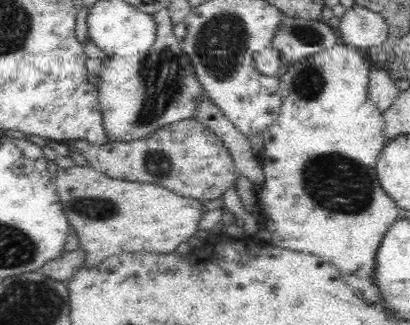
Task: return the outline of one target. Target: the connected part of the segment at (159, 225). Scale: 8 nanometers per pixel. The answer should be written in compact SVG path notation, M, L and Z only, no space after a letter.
M88 165L73 166L64 171L59 169L53 184L60 196L63 212L69 219L70 228L77 232L78 246L86 254L84 266L87 269L101 264L113 255L138 252L155 255L175 253L181 243L187 242L197 232L199 222L209 210L203 200L181 196L158 184L114 179Z

